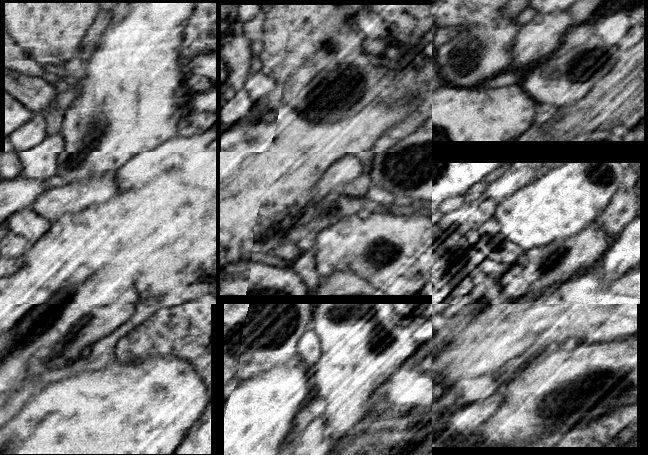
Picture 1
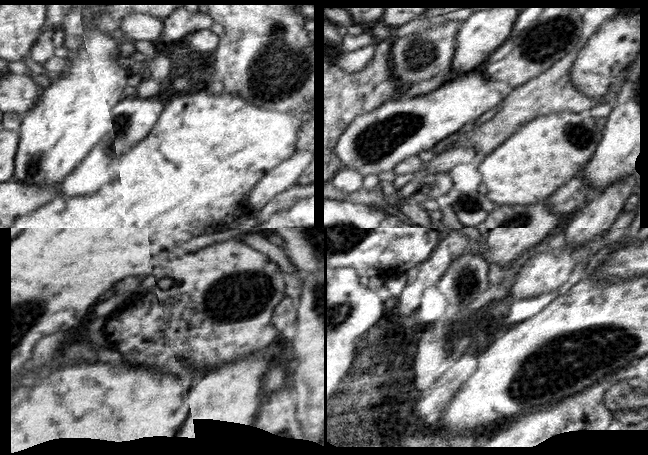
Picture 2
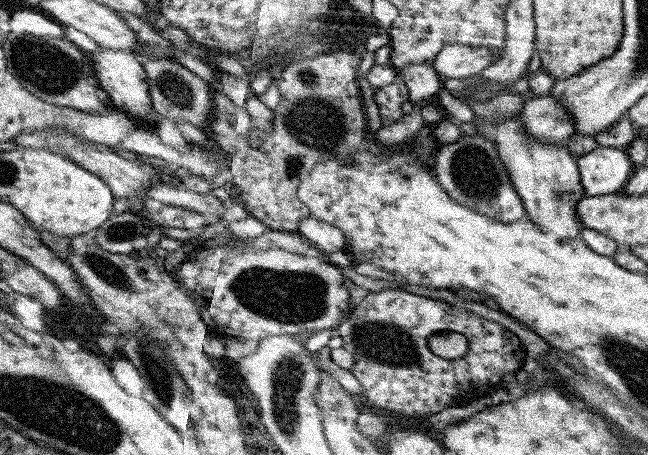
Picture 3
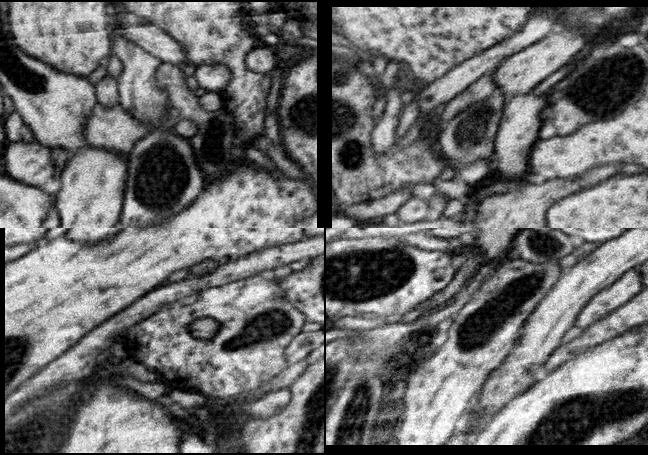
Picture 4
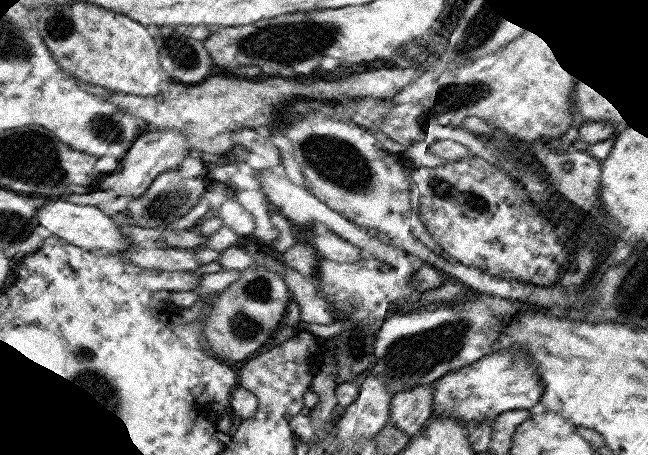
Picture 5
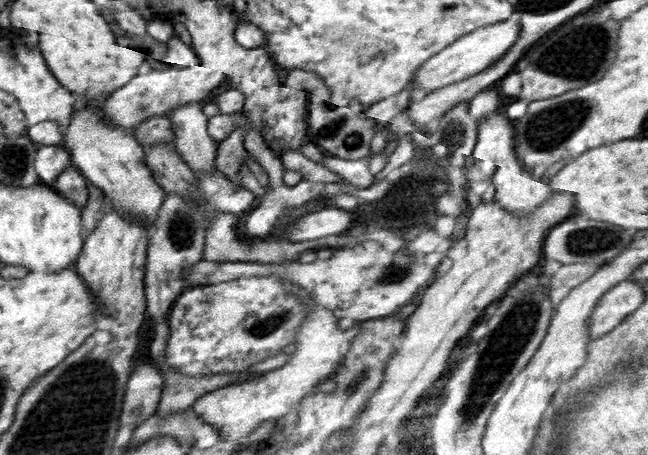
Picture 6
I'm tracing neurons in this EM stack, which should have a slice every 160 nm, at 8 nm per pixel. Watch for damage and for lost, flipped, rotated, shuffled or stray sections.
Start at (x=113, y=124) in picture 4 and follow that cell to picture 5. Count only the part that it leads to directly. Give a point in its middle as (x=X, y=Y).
(x=411, y=408)

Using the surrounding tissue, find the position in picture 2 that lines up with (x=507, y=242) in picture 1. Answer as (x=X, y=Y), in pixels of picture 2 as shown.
(x=477, y=201)

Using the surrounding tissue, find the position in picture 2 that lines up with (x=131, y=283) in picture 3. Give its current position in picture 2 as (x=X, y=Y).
(x=481, y=243)

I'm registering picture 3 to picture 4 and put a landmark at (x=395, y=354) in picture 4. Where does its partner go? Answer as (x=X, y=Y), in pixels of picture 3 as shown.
(x=252, y=378)

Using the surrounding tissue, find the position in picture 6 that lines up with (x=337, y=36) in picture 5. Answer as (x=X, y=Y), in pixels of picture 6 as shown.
(x=486, y=362)

